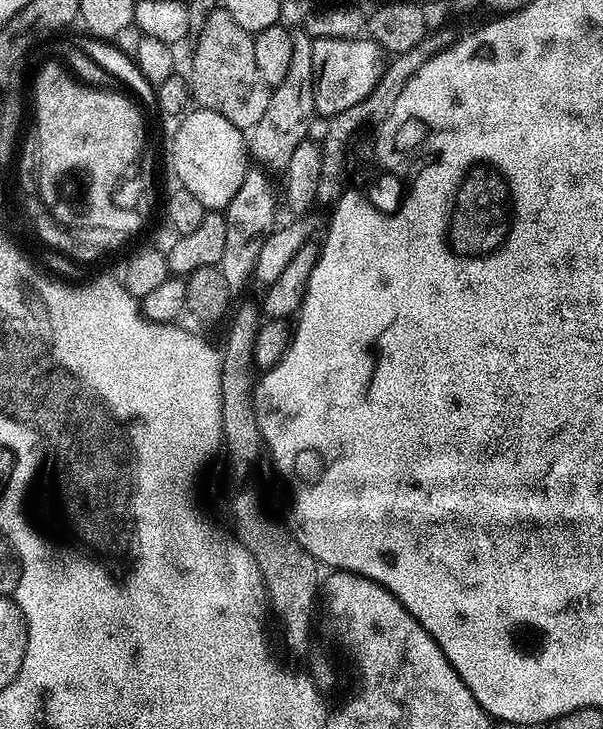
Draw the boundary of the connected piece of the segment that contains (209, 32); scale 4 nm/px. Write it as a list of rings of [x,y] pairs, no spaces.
[[[216,6],[205,18],[192,52],[191,99],[199,107],[222,114],[226,122],[241,130],[249,130],[261,121],[270,93],[270,86],[258,74],[252,38],[253,33],[242,30],[223,6]]]

